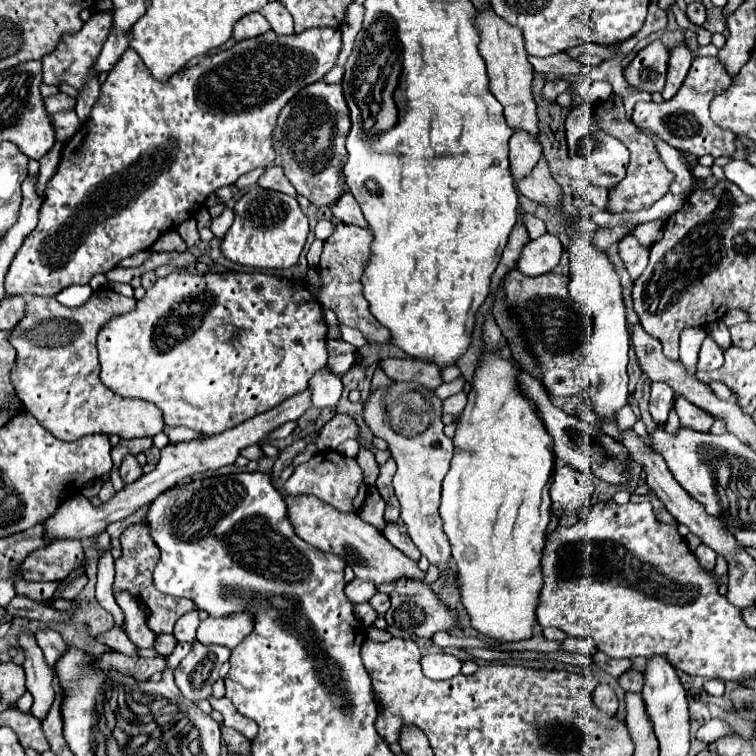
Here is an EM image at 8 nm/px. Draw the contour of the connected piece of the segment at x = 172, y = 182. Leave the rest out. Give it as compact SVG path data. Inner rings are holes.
M309 28L303 30L299 34L291 34L291 36L279 36L275 32L267 32L261 34L257 38L249 38L243 42L237 42L233 48L217 52L213 56L199 56L193 58L183 70L179 70L175 76L171 76L169 82L159 82L151 76L151 72L147 72L147 66L143 64L143 60L131 50L127 48L125 54L119 58L117 66L107 74L105 84L101 86L101 96L93 106L91 118L79 128L79 132L67 140L67 144L63 146L63 156L61 156L61 164L57 168L57 174L51 178L51 182L45 188L45 200L39 212L39 222L35 226L35 230L25 238L23 246L19 248L17 256L11 262L11 268L7 272L5 278L5 290L9 296L13 294L37 294L37 296L55 296L59 294L63 288L73 286L73 284L89 284L89 280L95 274L105 274L111 268L115 268L121 260L129 258L135 252L143 252L149 250L151 244L165 234L169 228L177 228L181 222L193 218L193 214L197 210L203 208L207 196L215 190L219 190L221 186L229 186L235 184L237 178L241 178L243 174L255 170L255 168L267 168L273 164L275 160L275 152L273 152L273 144L271 144L271 134L279 116L279 110L305 86L321 80L335 64L337 64L337 56L341 52L341 30L339 28Z

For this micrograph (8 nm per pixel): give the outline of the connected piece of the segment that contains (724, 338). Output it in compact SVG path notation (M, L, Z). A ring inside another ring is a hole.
M723 320L709 324L707 326L707 336L711 336L723 350L727 350L731 346L731 338L729 338L729 328L723 324Z

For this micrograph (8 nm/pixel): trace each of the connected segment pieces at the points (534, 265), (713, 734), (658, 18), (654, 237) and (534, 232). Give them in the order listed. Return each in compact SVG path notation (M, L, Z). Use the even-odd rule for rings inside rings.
M543 234L537 240L525 244L521 258L517 262L517 270L525 276L541 276L551 272L563 254L563 244L553 234Z
M709 720L707 724L703 724L703 726L697 730L695 738L697 738L699 742L711 744L711 742L715 742L717 738L727 736L727 734L733 734L733 730L731 730L725 722L721 722L721 720Z
M651 4L651 6L649 6L647 20L645 20L643 28L641 28L635 36L637 36L637 40L643 40L643 38L647 38L649 34L655 34L655 32L663 30L665 26L667 26L667 14L665 14L665 10L661 10L657 4Z
M653 220L653 222L643 222L639 226L635 226L635 230L631 232L637 242L645 248L651 248L653 244L657 244L663 236L663 220Z
M519 214L519 218L521 218L523 224L527 226L527 232L529 232L531 238L537 238L539 234L547 232L547 230L545 230L545 224L543 224L537 216L533 216L533 214Z

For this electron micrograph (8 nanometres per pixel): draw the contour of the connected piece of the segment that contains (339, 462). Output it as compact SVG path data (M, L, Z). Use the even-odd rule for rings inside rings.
M321 450L309 462L295 466L293 476L285 482L287 494L291 494L291 496L303 496L303 494L317 496L319 500L329 502L339 512L359 512L359 508L363 506L361 490L363 490L363 500L365 500L367 498L367 484L363 482L363 472L361 472L357 460L345 458L345 456L337 454L335 450Z

